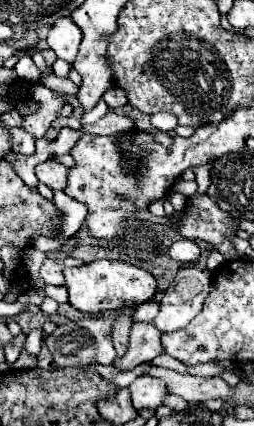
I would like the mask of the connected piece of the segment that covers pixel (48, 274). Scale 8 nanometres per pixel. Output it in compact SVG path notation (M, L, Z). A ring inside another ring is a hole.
M65 257L65 259L45 259L43 267L41 267L41 279L47 283L47 285L63 285L65 279L63 279L63 269L69 267L69 265L81 265L83 261L77 261L77 259L71 259L71 257Z

